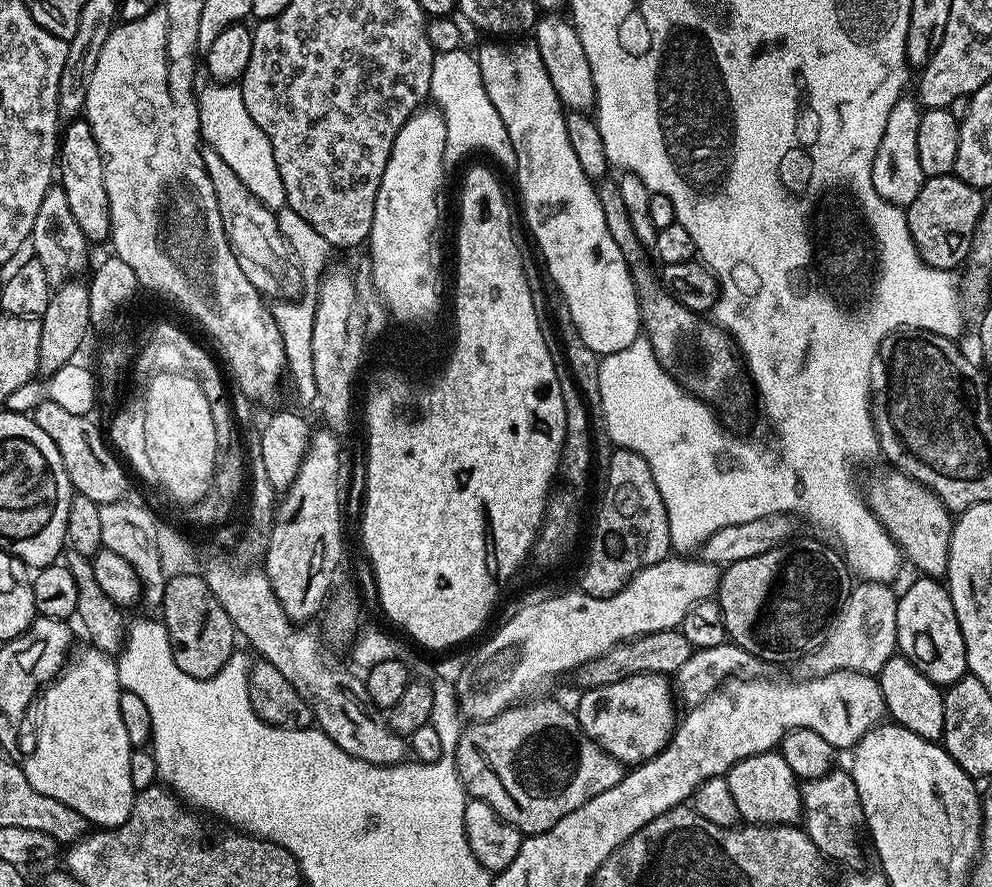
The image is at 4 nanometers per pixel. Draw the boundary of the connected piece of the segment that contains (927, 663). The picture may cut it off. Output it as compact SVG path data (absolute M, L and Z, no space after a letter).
M921 575L903 593L899 593L896 609L896 646L899 655L905 656L930 682L947 686L958 682L968 672L966 642L962 642L962 630L954 614L954 602L950 602L948 589L939 579Z

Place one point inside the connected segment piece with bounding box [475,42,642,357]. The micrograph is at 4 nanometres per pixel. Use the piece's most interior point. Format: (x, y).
(561, 205)

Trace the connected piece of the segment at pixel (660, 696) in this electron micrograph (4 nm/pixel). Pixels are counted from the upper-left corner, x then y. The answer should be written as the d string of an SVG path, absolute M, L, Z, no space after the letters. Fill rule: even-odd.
M638 674L622 678L622 682L610 682L610 686L589 688L583 695L574 704L576 721L607 756L613 756L625 766L644 764L654 759L667 746L676 730L678 704L669 677Z

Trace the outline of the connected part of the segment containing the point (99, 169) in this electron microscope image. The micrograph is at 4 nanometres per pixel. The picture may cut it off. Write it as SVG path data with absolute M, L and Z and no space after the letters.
M83 118L73 119L63 129L58 149L58 184L66 190L70 210L85 238L90 242L107 241L112 231L112 223L110 222L110 198L106 198L104 163L102 154L98 150L98 142L90 130L88 121Z

